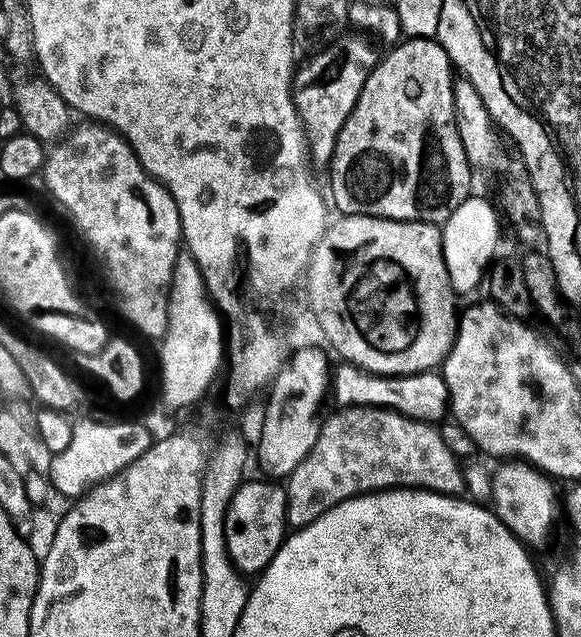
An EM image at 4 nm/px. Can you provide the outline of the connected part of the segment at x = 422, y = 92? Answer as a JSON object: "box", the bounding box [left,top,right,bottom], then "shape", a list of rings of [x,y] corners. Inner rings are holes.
{"box":[327,38,473,226],"shape":[[[404,38],[395,46],[387,49],[388,53],[381,55],[372,68],[372,72],[366,78],[362,86],[362,94],[358,94],[358,102],[346,118],[346,126],[338,134],[338,142],[334,146],[332,163],[327,169],[328,176],[332,179],[332,200],[336,203],[337,213],[345,216],[368,215],[377,216],[380,219],[392,220],[417,220],[420,223],[432,223],[443,226],[458,210],[458,206],[473,191],[472,174],[467,156],[464,153],[462,139],[460,139],[458,130],[454,122],[454,94],[452,93],[454,81],[454,65],[448,59],[446,50],[434,38]]]}

